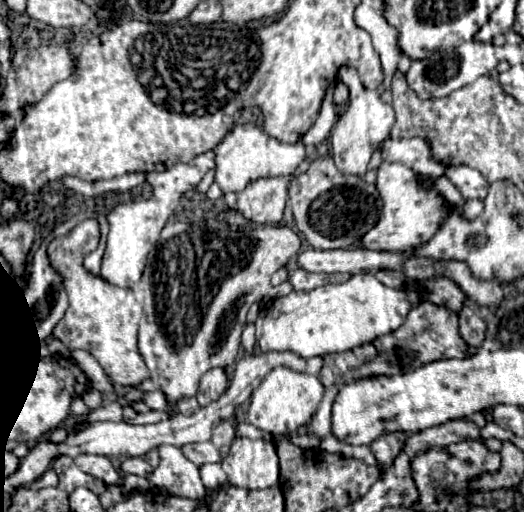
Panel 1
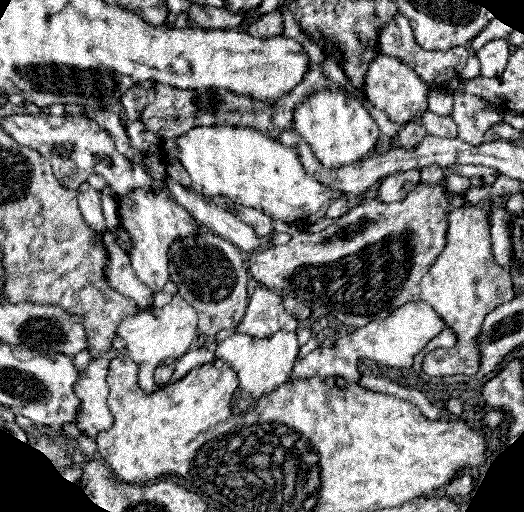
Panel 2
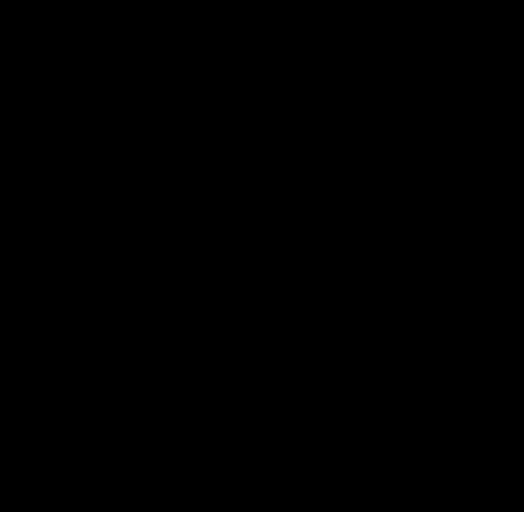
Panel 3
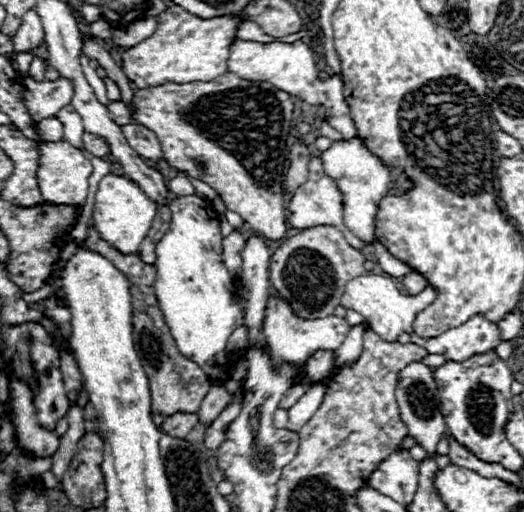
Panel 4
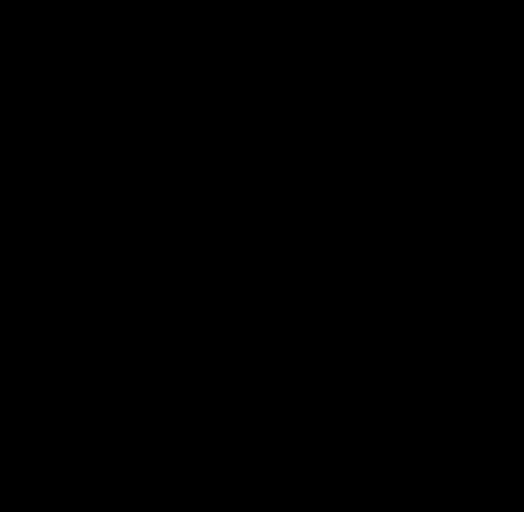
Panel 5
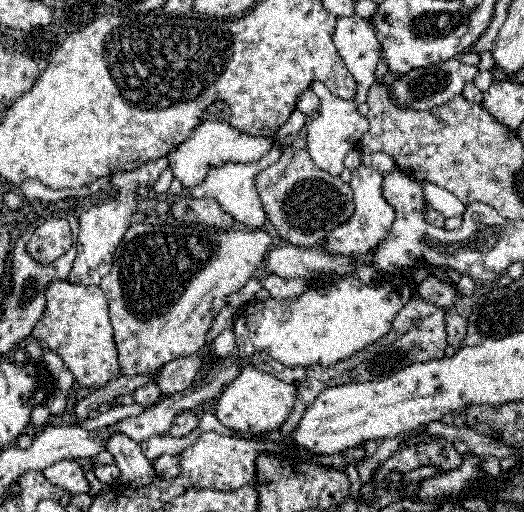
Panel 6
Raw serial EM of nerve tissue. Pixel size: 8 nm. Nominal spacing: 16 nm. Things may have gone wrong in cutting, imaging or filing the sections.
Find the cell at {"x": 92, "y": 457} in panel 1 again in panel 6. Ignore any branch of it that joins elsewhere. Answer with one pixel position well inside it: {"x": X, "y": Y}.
{"x": 69, "y": 474}

